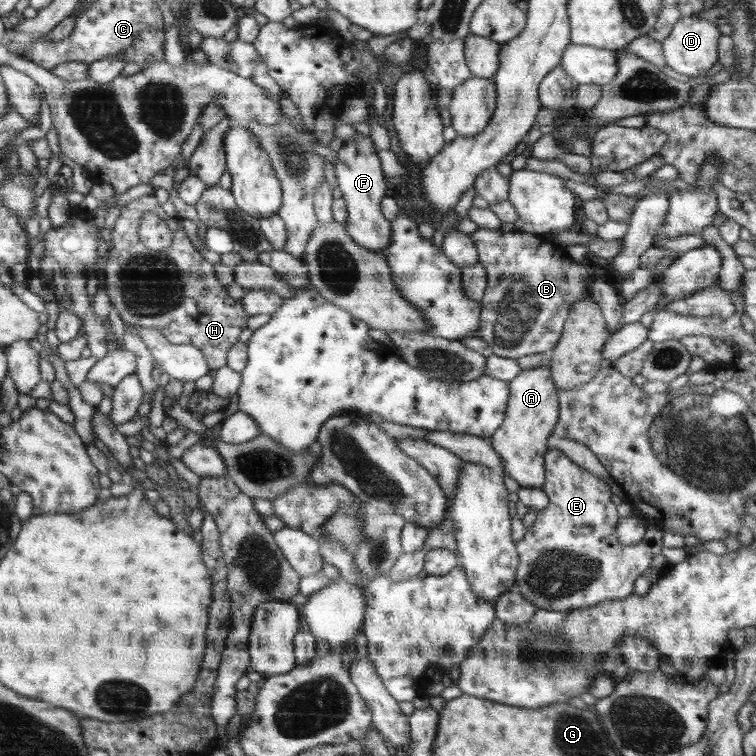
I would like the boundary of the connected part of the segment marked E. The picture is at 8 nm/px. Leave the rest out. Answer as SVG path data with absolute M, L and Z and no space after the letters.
M550 448L544 460L546 474L540 488L547 493L549 503L536 512L536 520L515 545L519 557L515 584L520 589L520 595L537 608L568 612L635 594L636 580L651 566L653 558L662 553L663 531L647 522L647 533L642 542L638 545L621 544L616 534L618 518L616 504L610 499L611 486L556 448Z

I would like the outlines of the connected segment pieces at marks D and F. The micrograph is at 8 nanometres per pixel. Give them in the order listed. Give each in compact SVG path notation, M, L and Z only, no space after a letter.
M697 15L680 17L670 34L661 42L664 60L667 66L681 75L700 79L716 63L718 58L718 40L720 30L714 22L710 22Z
M357 133L354 140L344 143L340 148L335 163L338 188L347 209L347 220L344 223L346 232L356 244L383 254L384 247L390 243L392 230L389 221L382 215L380 202L388 195L389 190L374 142Z

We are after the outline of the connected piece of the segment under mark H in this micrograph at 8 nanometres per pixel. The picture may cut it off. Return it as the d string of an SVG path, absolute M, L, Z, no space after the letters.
M153 194L128 202L121 212L110 230L104 274L106 294L122 321L158 329L172 344L192 343L201 351L211 369L226 366L230 348L247 328L249 316L241 299L228 295L226 287L218 281L213 265L202 257L194 244L188 244L187 236L178 238L180 244L174 238L174 242L160 251L152 251L140 241L138 226L145 213L160 216L166 225L173 228L179 224L179 219L164 216L164 210Z

